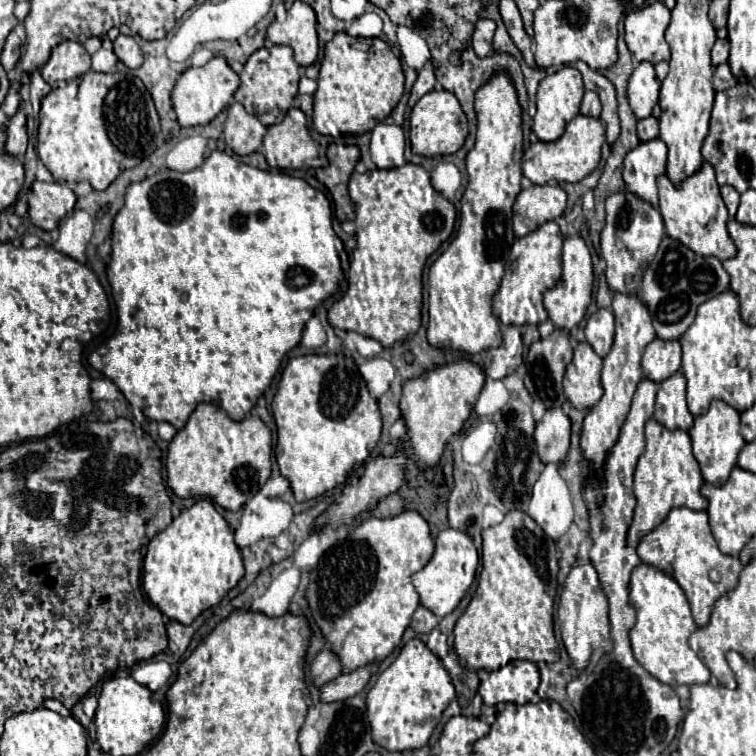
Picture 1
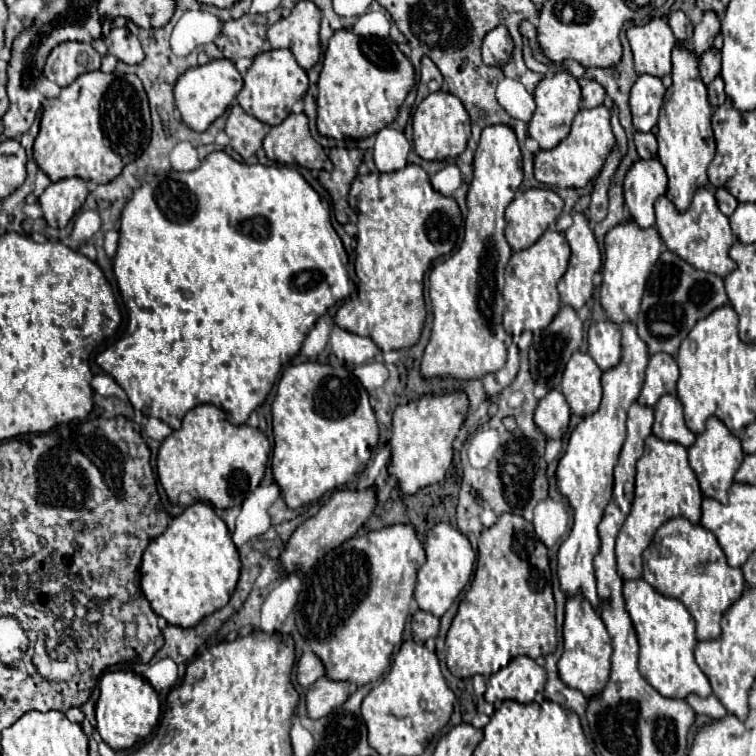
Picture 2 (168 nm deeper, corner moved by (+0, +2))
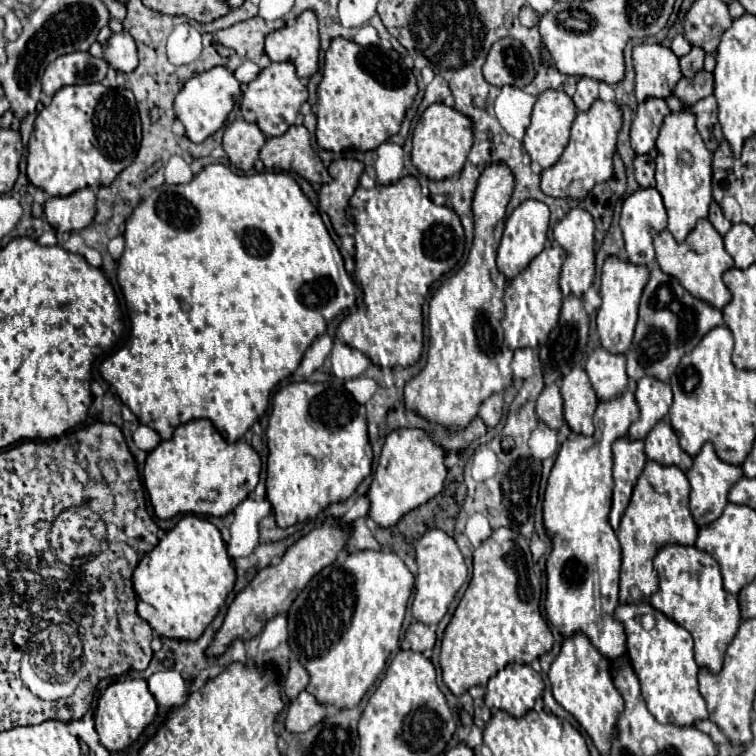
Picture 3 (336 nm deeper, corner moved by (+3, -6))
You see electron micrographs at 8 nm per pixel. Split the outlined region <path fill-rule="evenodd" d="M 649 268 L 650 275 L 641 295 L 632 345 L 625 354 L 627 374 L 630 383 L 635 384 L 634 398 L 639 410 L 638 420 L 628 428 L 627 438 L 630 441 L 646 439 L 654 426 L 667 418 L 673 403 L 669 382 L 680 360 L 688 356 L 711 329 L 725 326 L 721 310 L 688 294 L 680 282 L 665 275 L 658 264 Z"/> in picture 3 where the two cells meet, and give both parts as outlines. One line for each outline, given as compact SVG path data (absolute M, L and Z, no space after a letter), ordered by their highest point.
M658 264L649 268L650 275L641 295L632 345L625 354L627 374L632 384L645 376L669 383L680 360L692 352L704 335L715 327L725 326L721 310L688 294L680 282L665 275Z
M645 376L633 389L639 416L628 428L627 438L630 441L644 440L659 421L667 418L673 403L672 388L669 383Z

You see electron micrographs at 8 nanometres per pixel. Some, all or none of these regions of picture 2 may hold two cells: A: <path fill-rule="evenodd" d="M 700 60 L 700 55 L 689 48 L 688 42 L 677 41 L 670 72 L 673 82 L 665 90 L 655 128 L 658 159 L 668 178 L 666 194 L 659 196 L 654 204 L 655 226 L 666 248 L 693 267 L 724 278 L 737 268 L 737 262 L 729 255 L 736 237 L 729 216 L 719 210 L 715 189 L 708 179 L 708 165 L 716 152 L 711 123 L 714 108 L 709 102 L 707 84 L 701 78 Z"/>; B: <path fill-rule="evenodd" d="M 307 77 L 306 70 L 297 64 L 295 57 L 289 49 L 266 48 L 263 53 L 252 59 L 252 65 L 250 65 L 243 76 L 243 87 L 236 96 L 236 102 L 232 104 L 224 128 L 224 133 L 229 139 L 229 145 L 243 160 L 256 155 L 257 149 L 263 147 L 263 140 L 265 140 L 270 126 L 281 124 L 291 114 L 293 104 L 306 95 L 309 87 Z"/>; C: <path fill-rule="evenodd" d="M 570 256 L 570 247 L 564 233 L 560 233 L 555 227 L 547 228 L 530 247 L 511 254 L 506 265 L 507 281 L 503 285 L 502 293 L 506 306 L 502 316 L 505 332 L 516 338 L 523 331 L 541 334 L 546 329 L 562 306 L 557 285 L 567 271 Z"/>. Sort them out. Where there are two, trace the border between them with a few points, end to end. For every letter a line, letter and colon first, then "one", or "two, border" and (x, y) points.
A: two, border (709, 186), (701, 186), (691, 196), (690, 202), (684, 210), (680, 210), (666, 194)
B: two, border (236, 102), (245, 111), (269, 126)
C: one

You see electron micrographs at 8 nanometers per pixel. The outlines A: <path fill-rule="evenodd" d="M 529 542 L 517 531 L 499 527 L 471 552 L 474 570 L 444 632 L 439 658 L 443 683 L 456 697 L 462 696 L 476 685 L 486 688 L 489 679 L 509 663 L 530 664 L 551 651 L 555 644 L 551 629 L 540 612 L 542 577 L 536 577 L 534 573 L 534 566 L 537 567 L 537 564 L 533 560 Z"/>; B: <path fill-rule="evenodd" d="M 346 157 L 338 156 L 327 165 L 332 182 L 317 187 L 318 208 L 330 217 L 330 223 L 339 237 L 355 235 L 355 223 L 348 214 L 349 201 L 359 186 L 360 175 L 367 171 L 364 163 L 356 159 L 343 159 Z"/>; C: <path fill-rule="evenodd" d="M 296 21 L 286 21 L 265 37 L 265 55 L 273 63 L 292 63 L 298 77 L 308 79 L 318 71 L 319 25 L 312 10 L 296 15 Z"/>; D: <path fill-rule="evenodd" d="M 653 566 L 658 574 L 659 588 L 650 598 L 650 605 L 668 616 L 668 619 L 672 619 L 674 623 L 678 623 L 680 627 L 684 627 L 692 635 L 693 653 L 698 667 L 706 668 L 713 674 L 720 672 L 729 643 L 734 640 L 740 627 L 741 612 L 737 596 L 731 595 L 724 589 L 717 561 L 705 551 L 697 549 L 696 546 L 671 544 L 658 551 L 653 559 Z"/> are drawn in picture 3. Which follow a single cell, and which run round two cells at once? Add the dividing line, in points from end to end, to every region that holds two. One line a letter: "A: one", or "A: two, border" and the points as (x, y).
A: one
B: one
C: one
D: one

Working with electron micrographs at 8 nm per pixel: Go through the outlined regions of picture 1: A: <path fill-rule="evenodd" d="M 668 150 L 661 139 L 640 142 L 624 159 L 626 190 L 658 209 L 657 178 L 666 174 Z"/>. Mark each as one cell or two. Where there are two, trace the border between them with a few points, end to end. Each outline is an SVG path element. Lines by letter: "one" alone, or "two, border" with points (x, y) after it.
A: one

